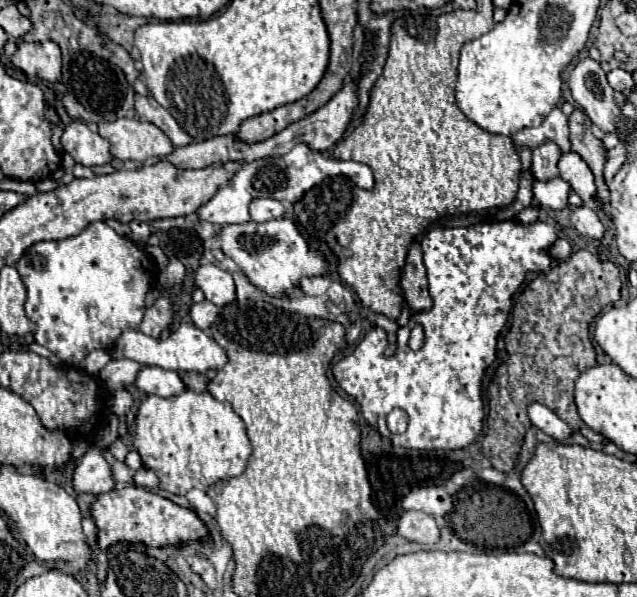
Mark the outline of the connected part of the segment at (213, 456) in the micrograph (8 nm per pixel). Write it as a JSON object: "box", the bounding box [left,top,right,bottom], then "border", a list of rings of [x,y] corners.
{"box":[132,389,252,495],"border":[[[190,389],[168,399],[148,395],[138,407],[132,435],[144,467],[158,475],[160,489],[176,495],[186,495],[192,487],[208,491],[216,481],[242,475],[252,453],[246,425],[230,403]]]}

